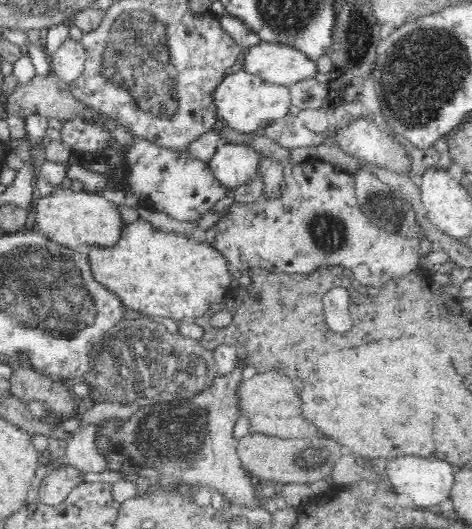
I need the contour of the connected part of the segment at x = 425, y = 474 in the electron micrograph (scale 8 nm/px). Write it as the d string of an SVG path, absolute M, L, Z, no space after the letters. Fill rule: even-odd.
M420 456L392 458L388 460L386 472L396 490L404 490L406 494L410 494L418 506L438 505L438 502L450 498L454 472L448 462L428 460ZM390 468L398 468L400 474L390 474ZM400 480L410 480L410 482L400 482Z

